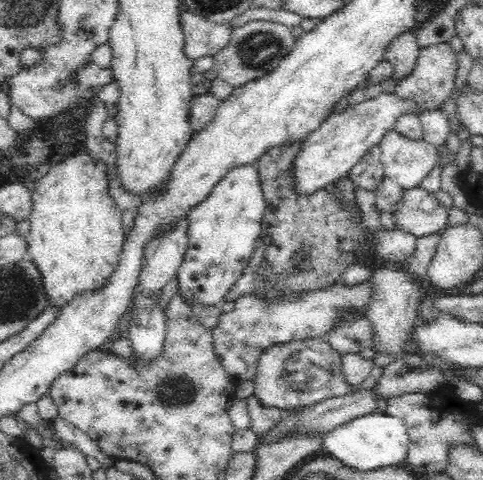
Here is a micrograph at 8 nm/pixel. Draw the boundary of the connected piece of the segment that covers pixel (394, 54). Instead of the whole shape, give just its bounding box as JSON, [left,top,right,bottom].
[384,31,420,80]

